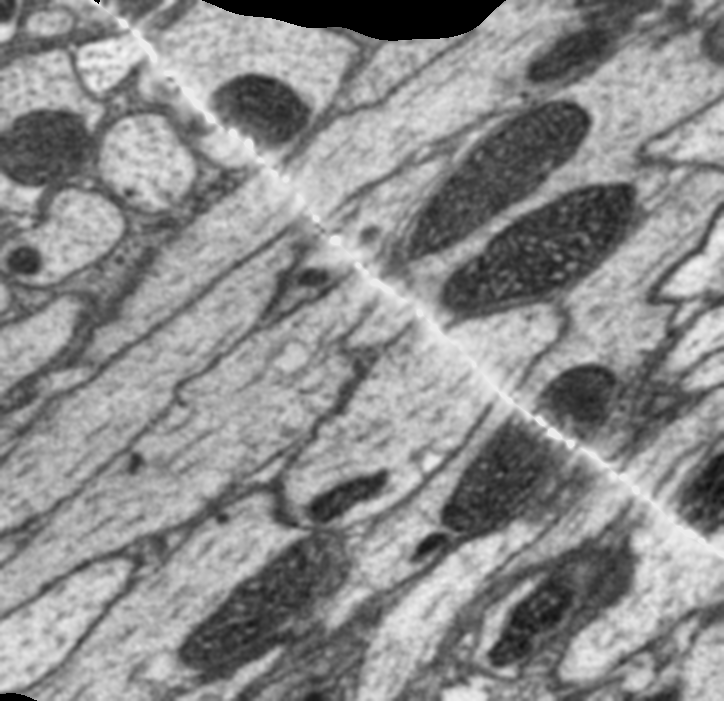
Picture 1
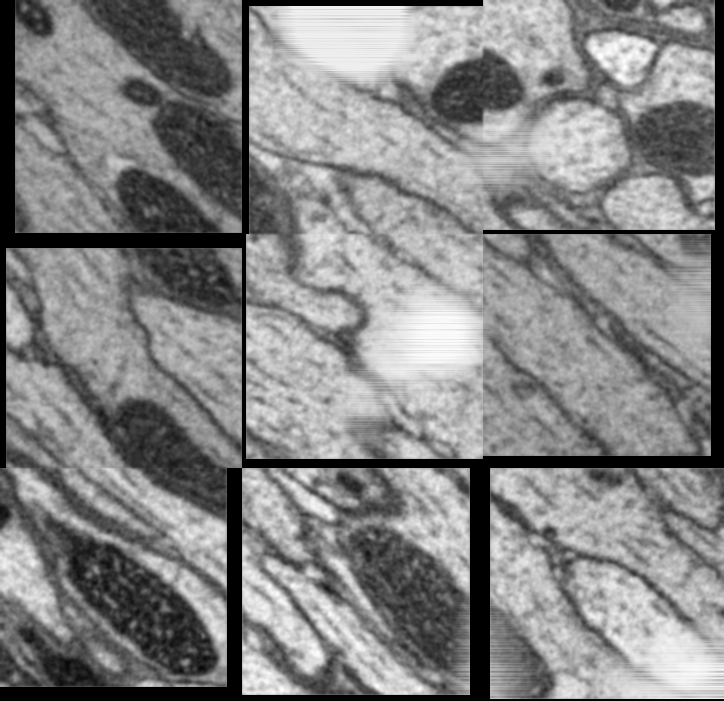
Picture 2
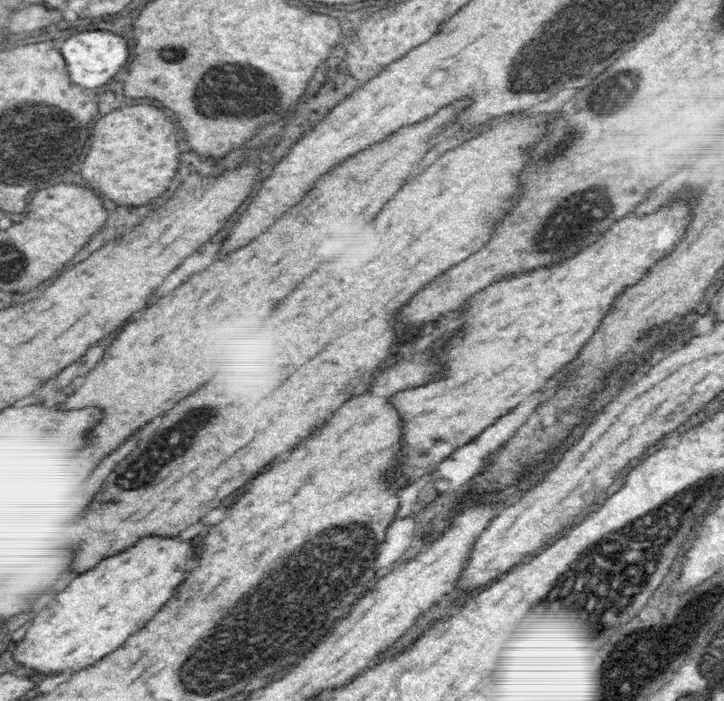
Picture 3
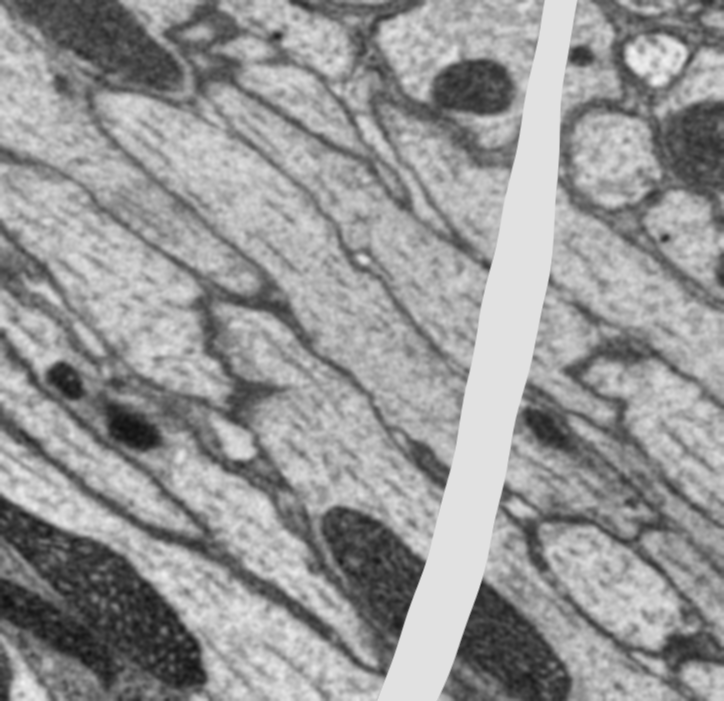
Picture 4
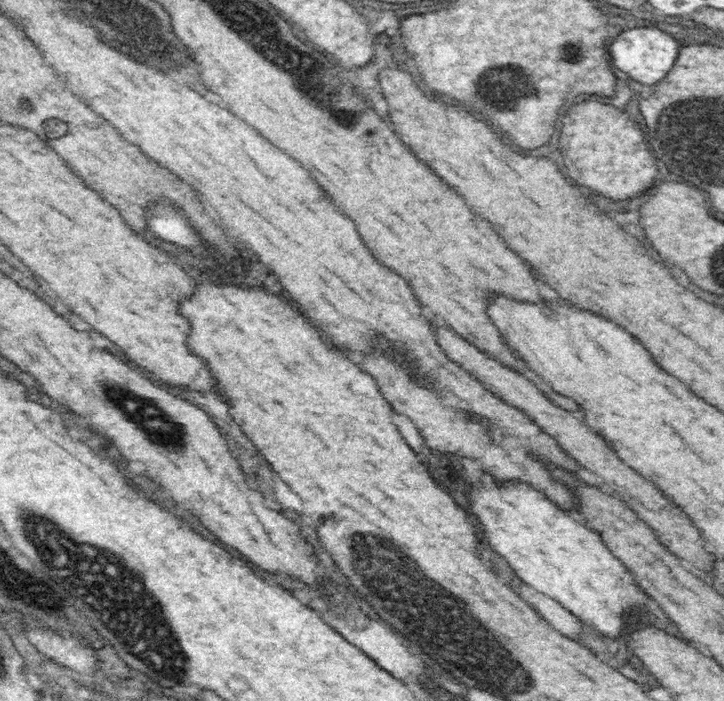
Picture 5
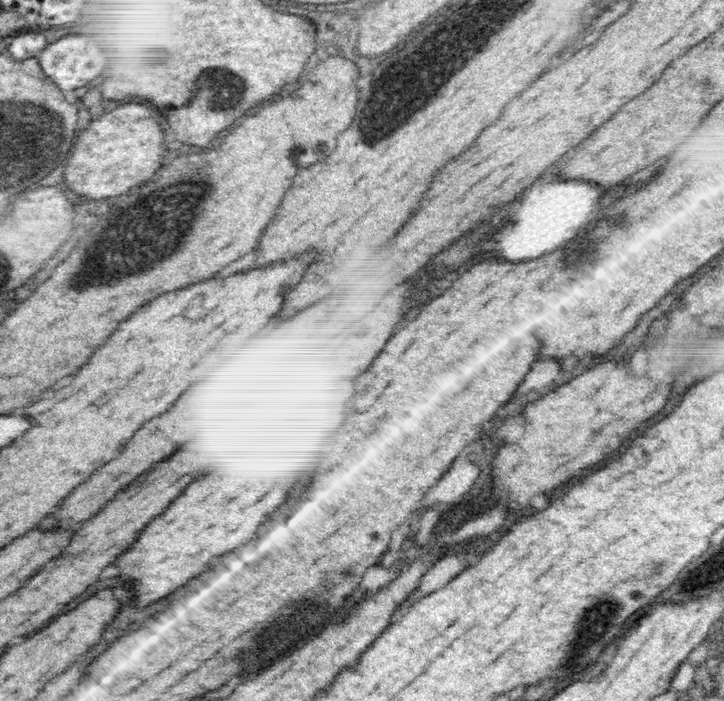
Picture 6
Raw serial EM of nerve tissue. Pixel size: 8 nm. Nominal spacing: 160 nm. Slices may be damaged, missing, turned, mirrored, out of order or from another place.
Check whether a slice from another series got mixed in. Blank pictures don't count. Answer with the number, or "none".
none

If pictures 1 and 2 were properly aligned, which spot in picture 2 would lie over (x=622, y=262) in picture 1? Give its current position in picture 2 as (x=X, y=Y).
(x=118, y=264)

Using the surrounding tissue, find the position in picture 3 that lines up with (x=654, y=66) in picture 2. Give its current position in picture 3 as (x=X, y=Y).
(x=72, y=67)

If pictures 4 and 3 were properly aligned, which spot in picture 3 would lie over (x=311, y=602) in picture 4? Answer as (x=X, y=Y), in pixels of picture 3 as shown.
(x=399, y=609)

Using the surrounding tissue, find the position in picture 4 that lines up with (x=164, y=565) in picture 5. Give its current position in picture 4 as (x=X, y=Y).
(x=146, y=562)

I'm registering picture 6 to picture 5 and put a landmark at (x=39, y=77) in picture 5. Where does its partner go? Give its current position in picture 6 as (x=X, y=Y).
(x=694, y=64)

